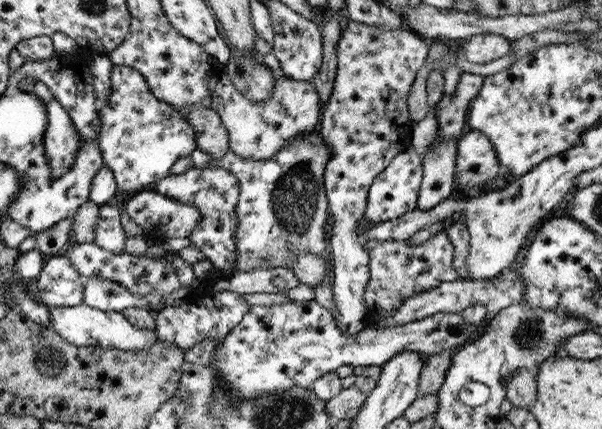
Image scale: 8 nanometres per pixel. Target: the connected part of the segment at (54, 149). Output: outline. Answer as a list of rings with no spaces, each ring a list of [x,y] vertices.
[[[27,76],[20,86],[34,92],[44,103],[48,112],[48,123],[44,129],[45,154],[52,168],[52,176],[59,178],[75,162],[82,145],[82,136],[76,130],[69,113],[59,104],[45,82]]]

